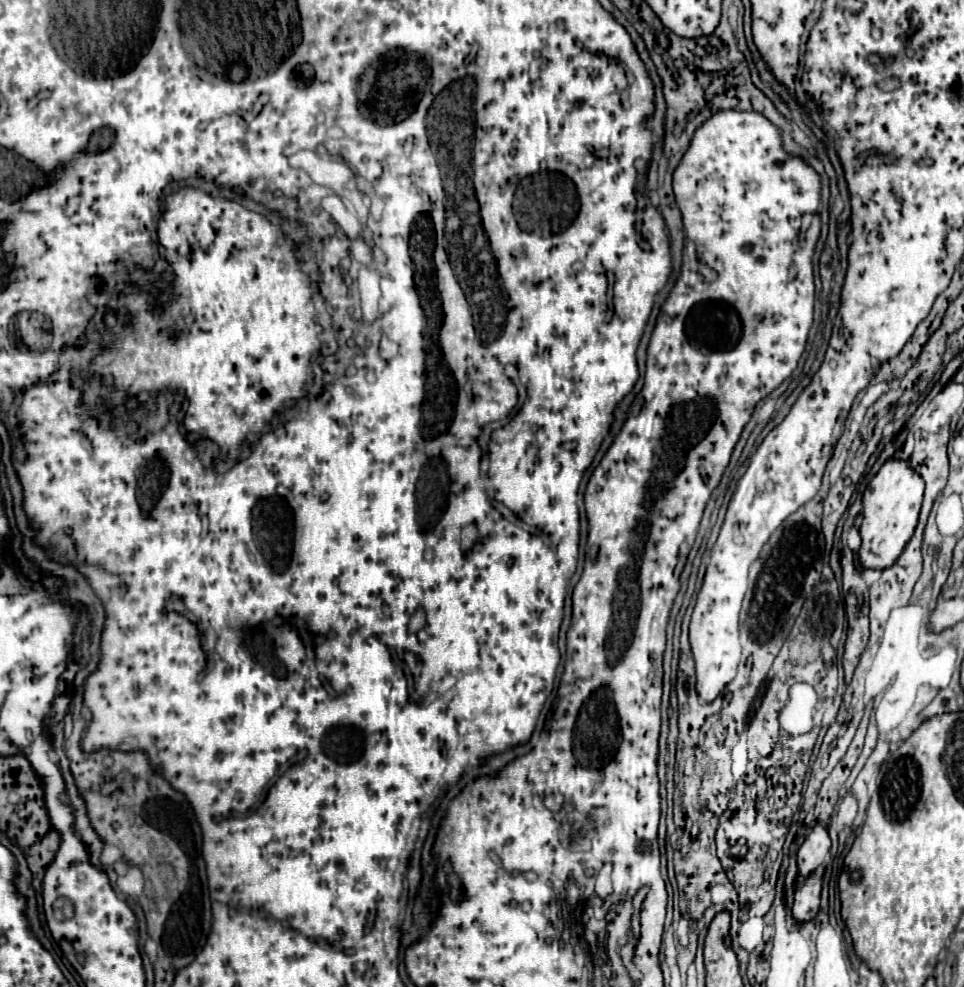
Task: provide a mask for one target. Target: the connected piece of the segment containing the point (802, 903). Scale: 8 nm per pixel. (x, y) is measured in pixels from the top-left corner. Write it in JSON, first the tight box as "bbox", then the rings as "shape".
{"bbox":[792,873,822,921],"shape":[[[816,873],[802,879],[800,887],[796,889],[796,899],[792,907],[792,915],[796,921],[810,921],[816,917],[820,905],[820,889],[822,879]]]}

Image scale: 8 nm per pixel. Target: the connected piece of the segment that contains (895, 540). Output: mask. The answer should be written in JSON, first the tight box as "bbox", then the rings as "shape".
{"bbox":[858,457,924,569],"shape":[[[892,457],[880,467],[880,471],[872,477],[862,497],[864,521],[860,525],[862,547],[858,551],[862,567],[884,569],[900,557],[904,545],[914,535],[914,527],[918,523],[918,513],[922,507],[922,495],[924,495],[924,479],[910,467],[908,461]]]}

